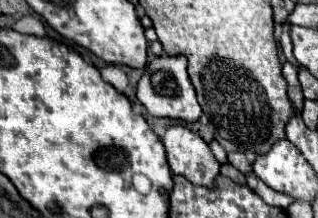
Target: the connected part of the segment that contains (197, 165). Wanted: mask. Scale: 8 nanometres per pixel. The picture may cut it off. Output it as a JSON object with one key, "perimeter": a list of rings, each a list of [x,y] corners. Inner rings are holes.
{"perimeter":[[[167,127],[161,143],[167,151],[169,167],[175,175],[187,177],[195,185],[211,187],[219,173],[219,161],[213,157],[209,145],[187,127]]]}

